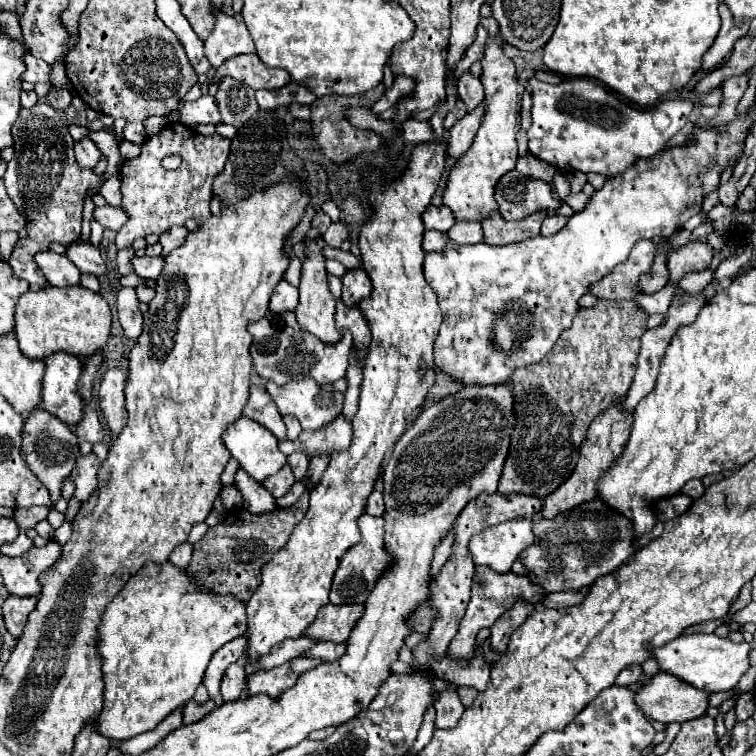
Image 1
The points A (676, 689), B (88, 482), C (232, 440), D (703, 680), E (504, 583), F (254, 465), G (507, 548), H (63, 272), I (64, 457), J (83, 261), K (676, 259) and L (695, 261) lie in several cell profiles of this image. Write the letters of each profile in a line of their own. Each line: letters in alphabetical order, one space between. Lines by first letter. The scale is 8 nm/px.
A
B
C F
D
E
G
H
I
J
K L

